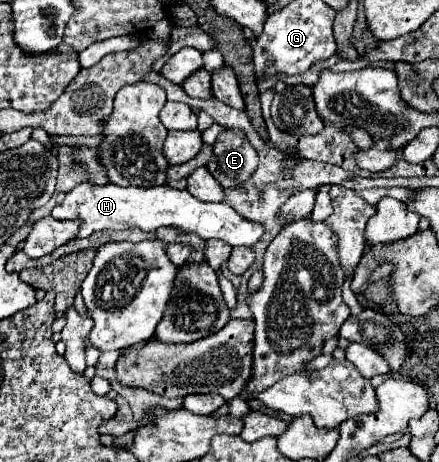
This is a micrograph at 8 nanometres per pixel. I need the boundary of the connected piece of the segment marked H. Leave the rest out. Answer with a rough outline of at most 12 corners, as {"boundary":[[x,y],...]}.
{"boundary":[[83,182],[53,208],[101,230],[175,226],[251,246],[263,226],[167,186]]}

